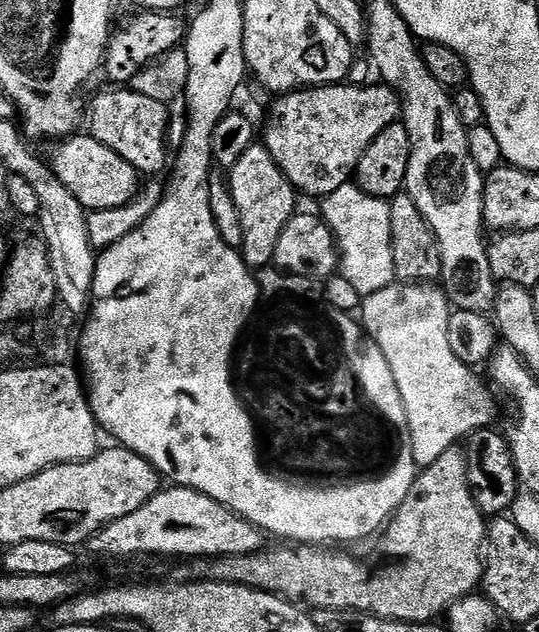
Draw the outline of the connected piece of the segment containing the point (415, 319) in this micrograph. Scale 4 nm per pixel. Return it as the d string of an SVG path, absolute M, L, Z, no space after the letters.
M395 283L369 294L361 302L361 324L370 340L378 344L380 351L384 351L388 367L392 367L392 379L396 379L396 387L400 387L404 415L408 415L412 455L418 467L436 463L436 459L440 459L446 449L455 448L456 443L478 429L493 426L498 417L498 405L494 402L495 390L485 380L482 382L471 366L456 359L456 355L452 355L452 347L448 347L448 319L451 312L449 297L441 288L430 283Z

